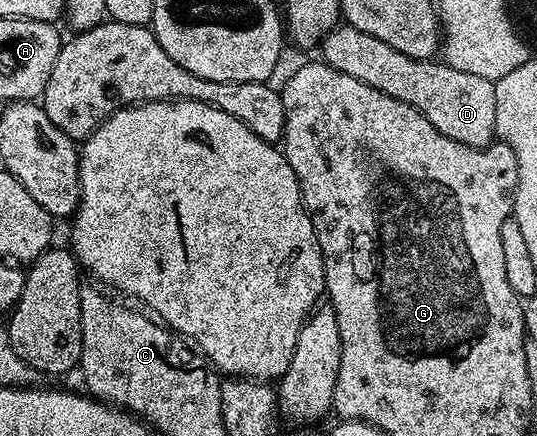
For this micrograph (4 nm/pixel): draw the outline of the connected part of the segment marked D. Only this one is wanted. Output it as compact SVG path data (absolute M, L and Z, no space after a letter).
M339 25L326 34L320 44L321 58L332 69L340 73L348 73L348 77L356 77L356 81L364 81L364 85L372 85L372 89L380 89L388 97L396 97L396 101L404 101L412 105L444 137L452 137L452 141L460 141L469 147L488 147L495 138L496 132L496 93L495 80L476 77L473 73L460 73L460 69L452 69L445 61L431 61L429 59L413 59L400 49L392 49L384 41L376 41L376 37L368 37L368 33L360 33L360 29L349 25Z

